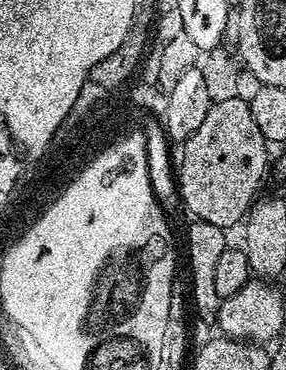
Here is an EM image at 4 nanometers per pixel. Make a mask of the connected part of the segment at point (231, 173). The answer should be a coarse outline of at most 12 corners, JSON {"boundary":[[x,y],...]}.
{"boundary":[[248,99],[213,103],[185,141],[179,200],[224,230],[269,160]]}

